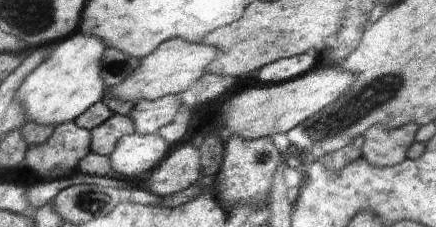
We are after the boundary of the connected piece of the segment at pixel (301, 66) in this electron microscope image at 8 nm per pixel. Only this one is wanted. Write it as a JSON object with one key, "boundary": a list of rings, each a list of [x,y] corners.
{"boundary":[[[303,53],[301,56],[279,60],[260,67],[256,78],[265,85],[280,83],[309,72],[316,65],[317,56],[314,53]]]}

